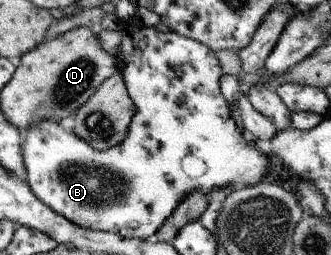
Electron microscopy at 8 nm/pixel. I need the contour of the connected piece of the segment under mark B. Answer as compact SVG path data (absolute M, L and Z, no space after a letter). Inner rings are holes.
M131 16L129 19L118 18L119 31L123 33L123 39L120 41L120 48L118 49L117 57L119 64L119 71L123 75L125 86L129 97L135 104L135 115L129 125L129 131L127 131L127 137L115 147L111 147L107 150L99 151L99 149L93 149L87 141L83 141L81 137L75 135L75 133L67 133L61 125L61 121L55 121L53 119L45 119L40 121L37 125L29 127L27 131L21 134L21 149L23 151L23 163L27 171L27 183L31 188L33 195L37 199L41 200L47 207L50 207L55 213L59 213L71 221L75 225L79 225L85 229L101 230L105 232L113 232L121 237L137 239L152 239L154 238L157 230L165 223L165 220L175 211L175 208L189 193L193 191L201 191L203 195L209 195L213 189L225 189L225 187L234 187L243 183L246 187L253 187L253 185L259 185L262 182L263 177L267 173L267 167L270 165L269 157L265 154L259 153L256 149L256 140L250 134L241 132L231 115L231 107L227 105L227 99L223 97L221 93L220 83L223 71L215 52L211 51L209 47L183 37L174 31L157 31L154 27L147 27L144 23L141 23L137 16Z

